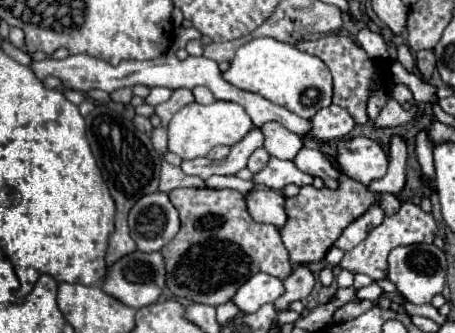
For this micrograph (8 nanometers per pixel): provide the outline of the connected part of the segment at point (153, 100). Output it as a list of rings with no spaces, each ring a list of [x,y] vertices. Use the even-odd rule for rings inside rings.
[[[154,87],[154,89],[150,91],[150,95],[146,97],[146,103],[150,103],[150,105],[160,105],[160,103],[168,101],[172,93],[174,93],[172,89],[162,89],[162,87]]]

